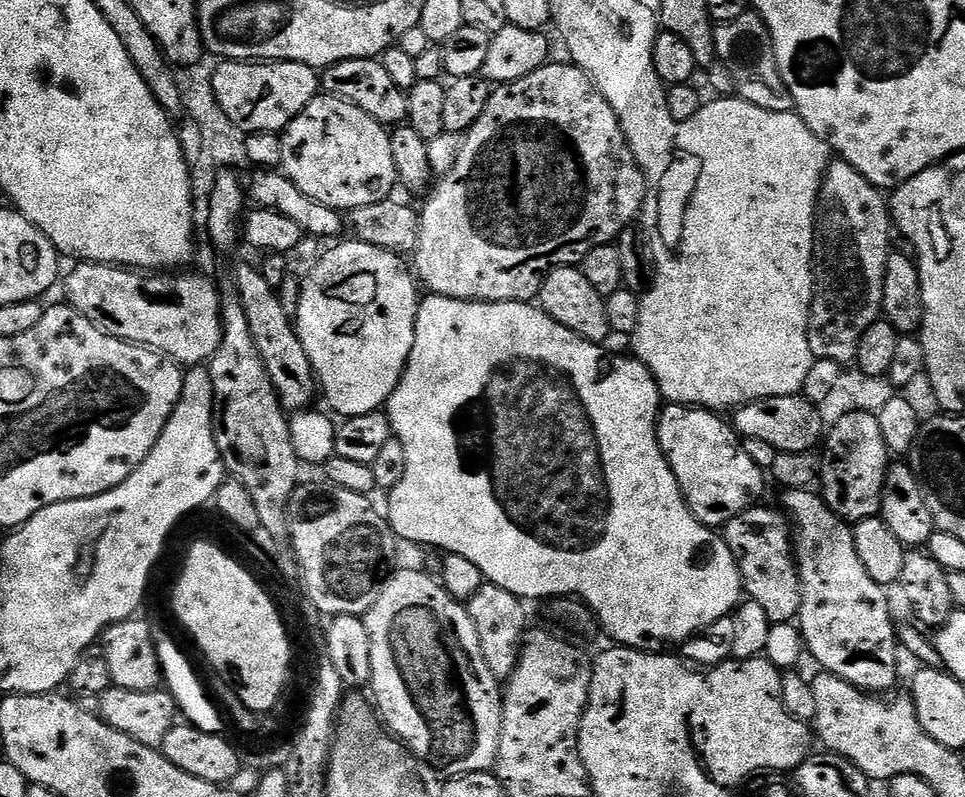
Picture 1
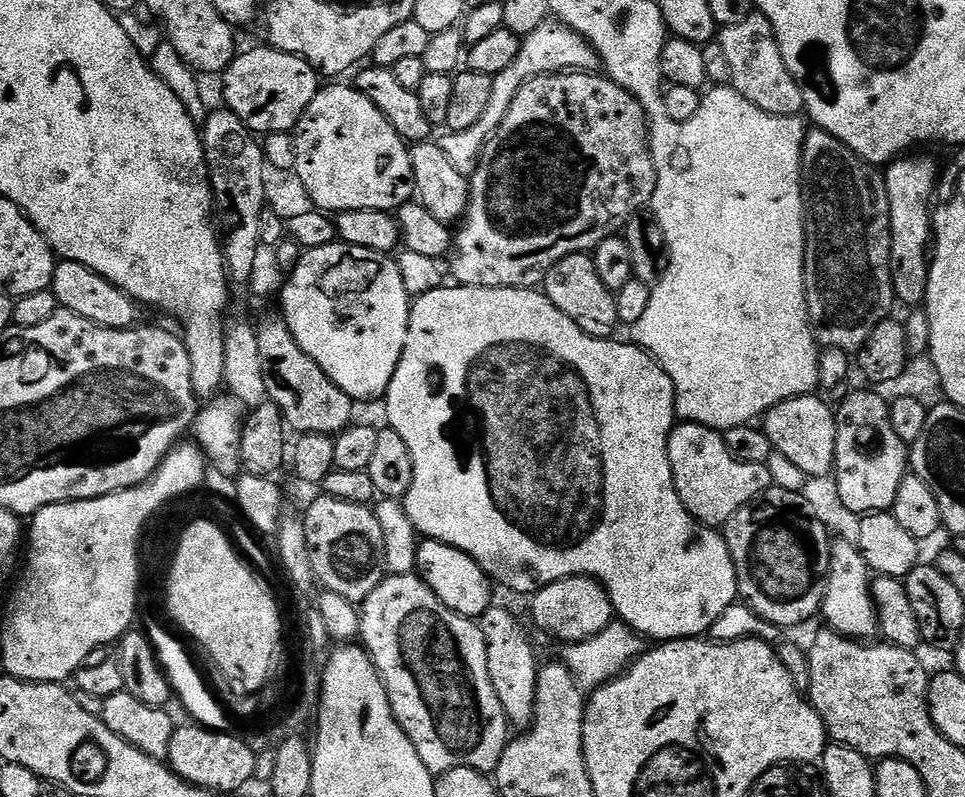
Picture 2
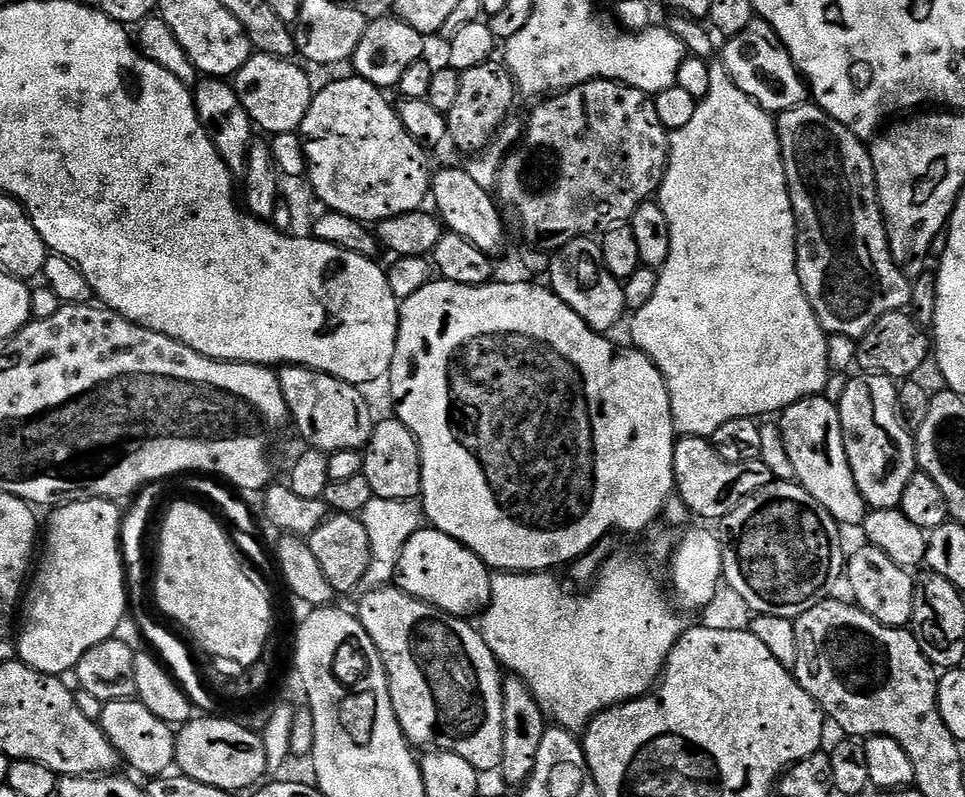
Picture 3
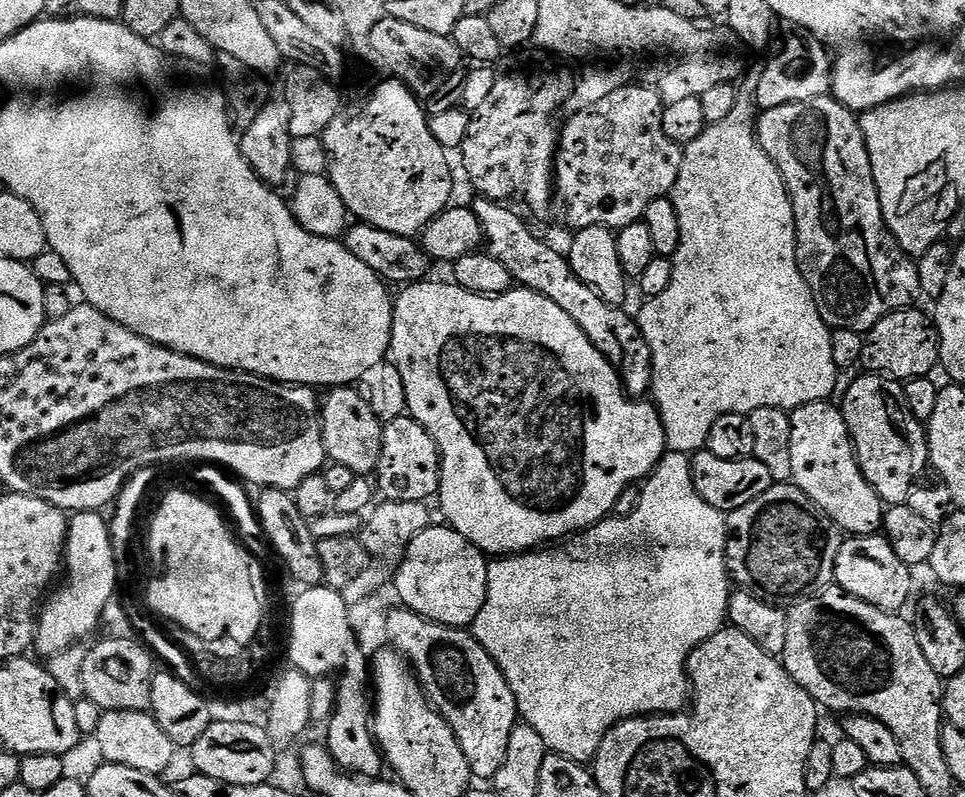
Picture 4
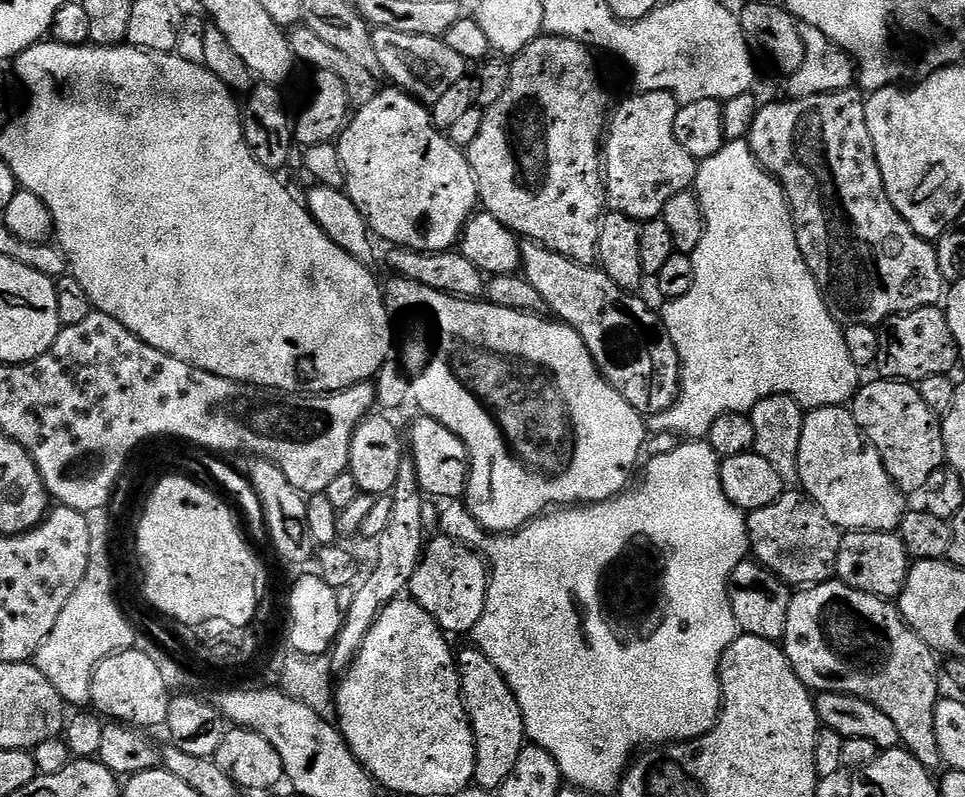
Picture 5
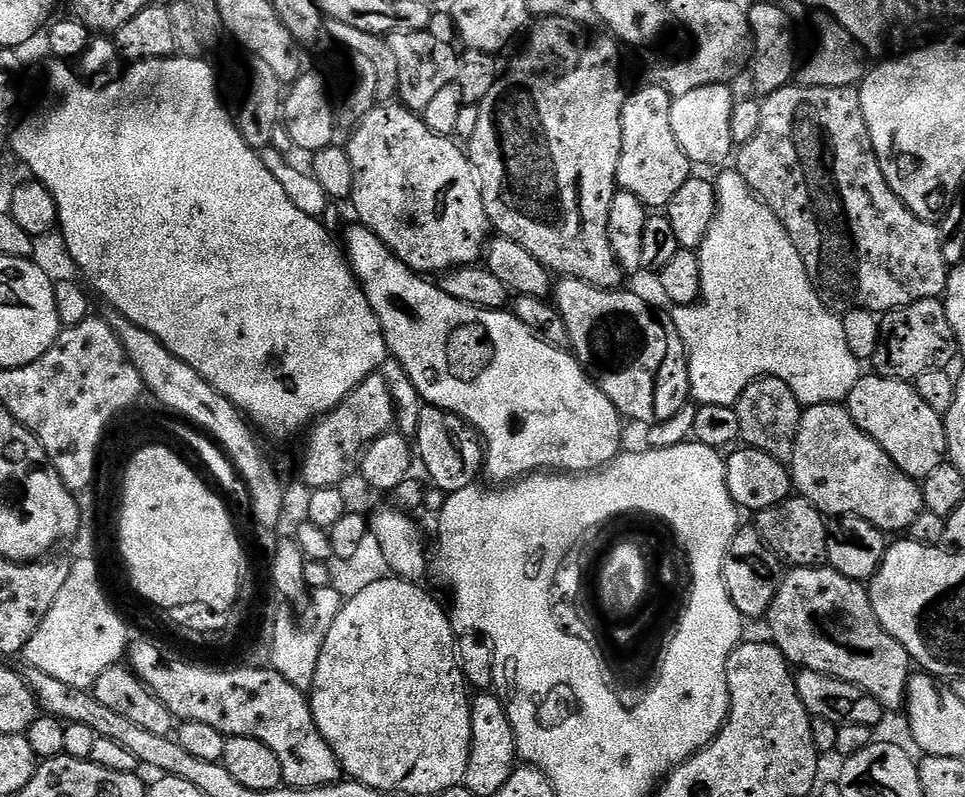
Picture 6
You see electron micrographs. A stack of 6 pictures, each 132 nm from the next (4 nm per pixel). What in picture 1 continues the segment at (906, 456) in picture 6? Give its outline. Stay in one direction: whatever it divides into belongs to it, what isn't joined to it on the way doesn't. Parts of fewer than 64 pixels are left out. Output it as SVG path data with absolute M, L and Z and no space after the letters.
M858 411L846 414L827 429L823 448L818 488L830 510L849 522L880 516L880 495L890 467L890 453L886 438L882 438L882 426L878 426L876 413Z

